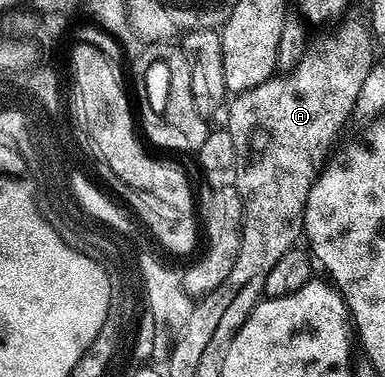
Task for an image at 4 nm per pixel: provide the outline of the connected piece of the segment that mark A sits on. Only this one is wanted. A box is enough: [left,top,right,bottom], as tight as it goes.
[227,54,367,311]

